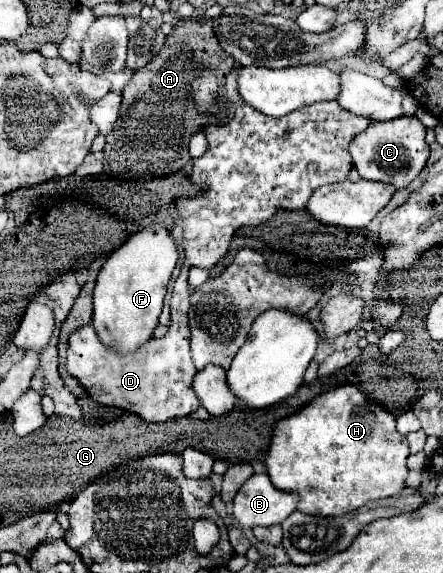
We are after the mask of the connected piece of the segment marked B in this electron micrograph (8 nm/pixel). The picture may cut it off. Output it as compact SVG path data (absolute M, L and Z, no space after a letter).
M266 472L250 476L234 496L234 518L240 526L274 526L296 510L298 492L278 490Z

